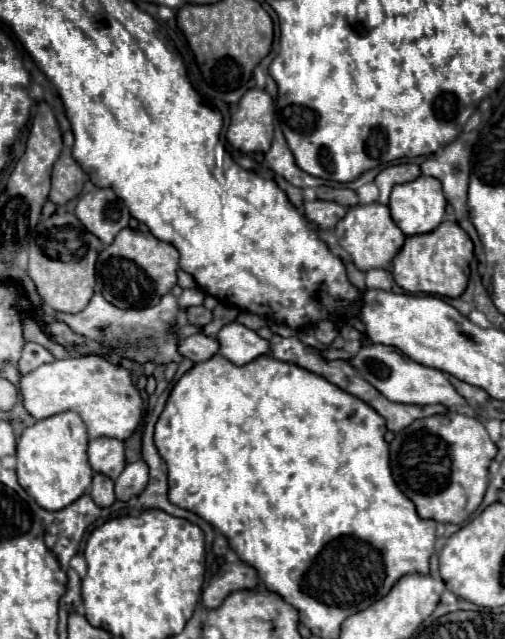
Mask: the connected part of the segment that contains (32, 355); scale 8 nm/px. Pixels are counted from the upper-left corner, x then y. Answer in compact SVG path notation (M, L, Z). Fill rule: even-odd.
M26 343L16 369L18 369L20 375L26 375L26 373L38 369L40 365L52 363L52 361L54 361L54 355L46 347L42 347L38 343Z

